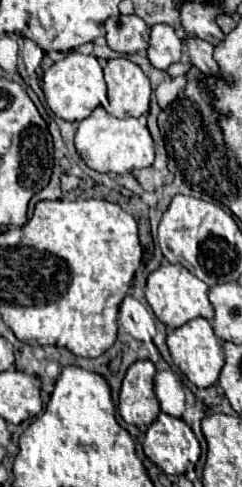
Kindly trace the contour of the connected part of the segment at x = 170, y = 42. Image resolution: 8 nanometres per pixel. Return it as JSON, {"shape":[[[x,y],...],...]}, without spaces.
{"shape":[[[153,25],[147,53],[155,69],[167,71],[169,65],[181,59],[181,39],[169,25]]]}

